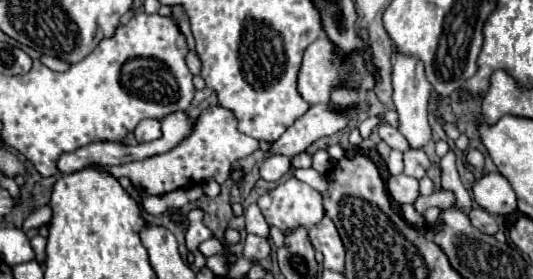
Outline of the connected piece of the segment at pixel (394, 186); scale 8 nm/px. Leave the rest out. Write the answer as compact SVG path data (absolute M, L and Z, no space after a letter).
M406 174L390 176L386 180L386 188L392 200L396 200L398 204L414 204L414 200L418 198L418 180Z

